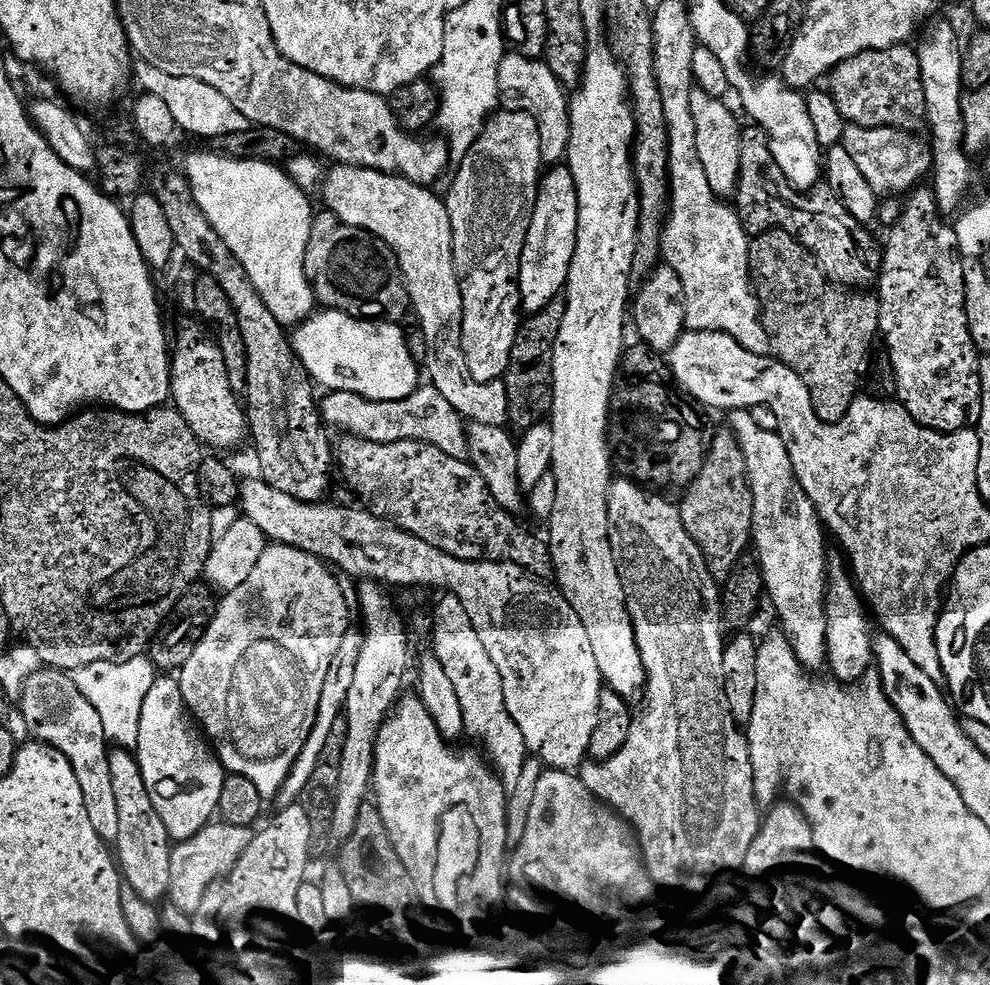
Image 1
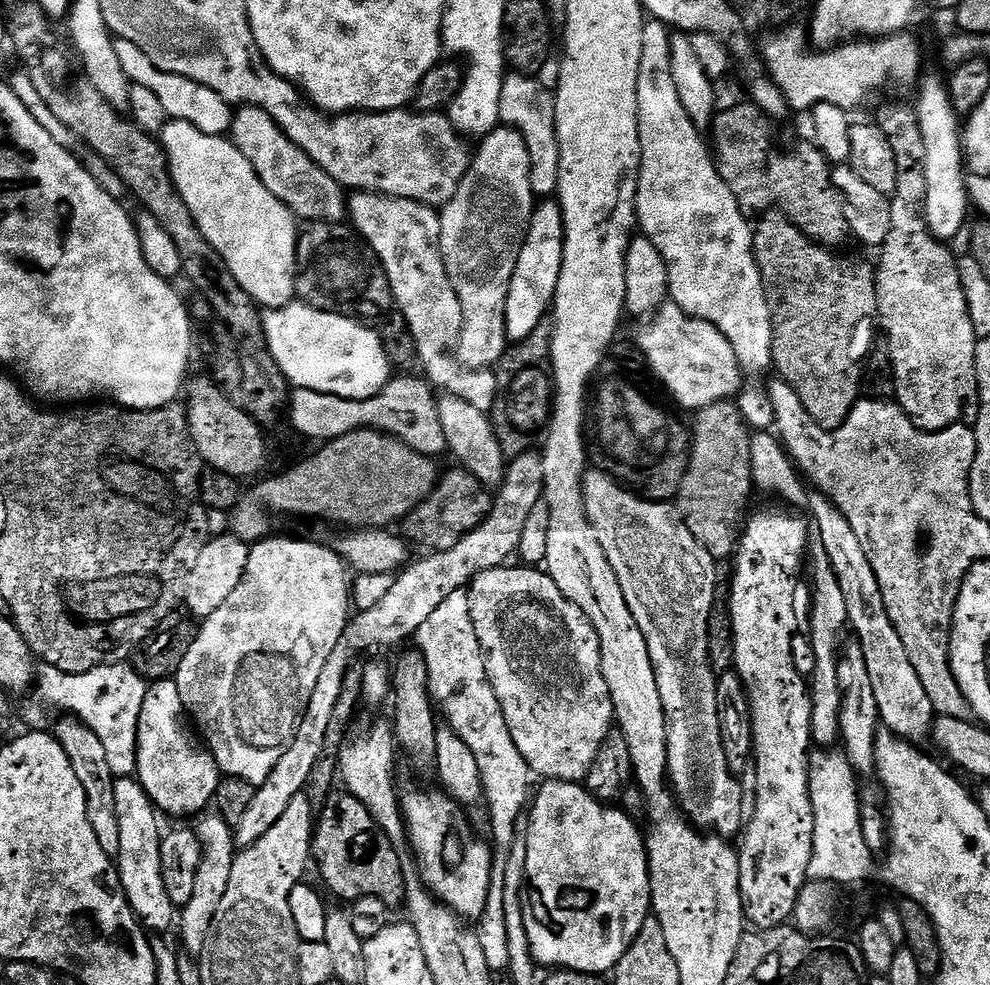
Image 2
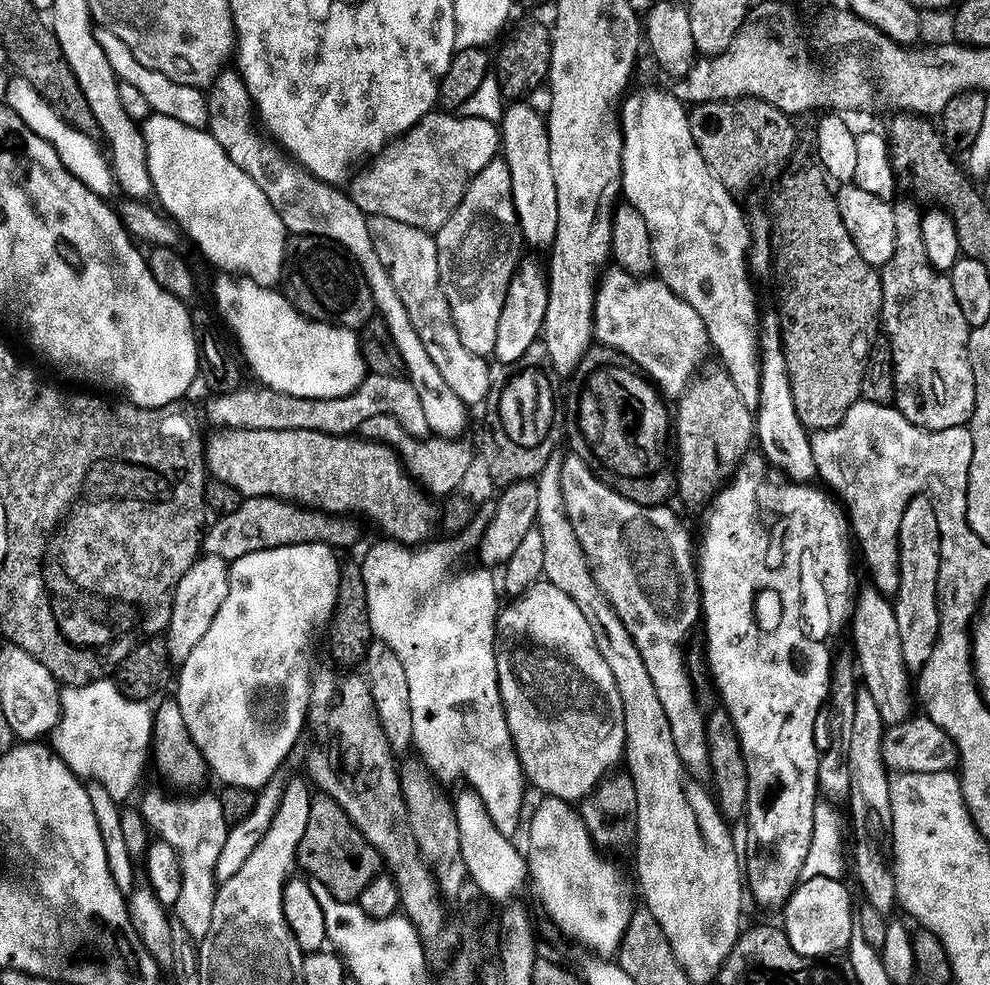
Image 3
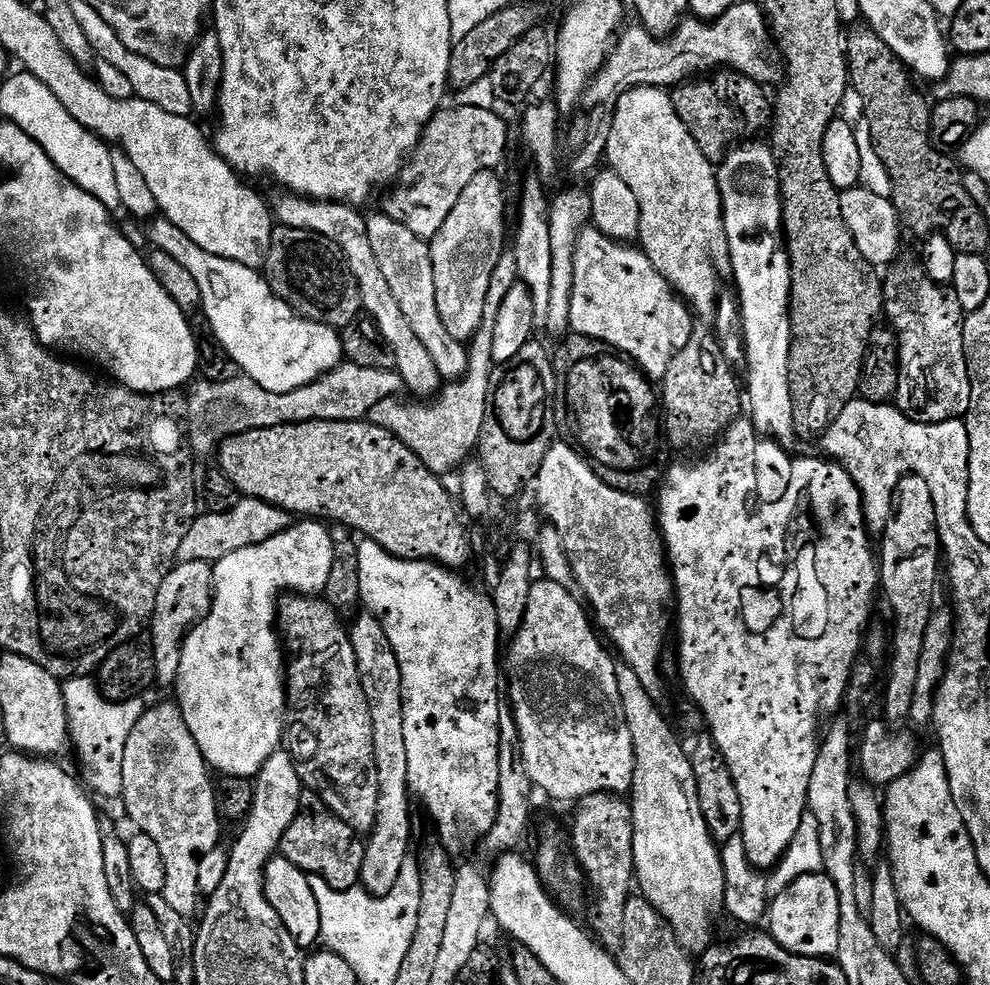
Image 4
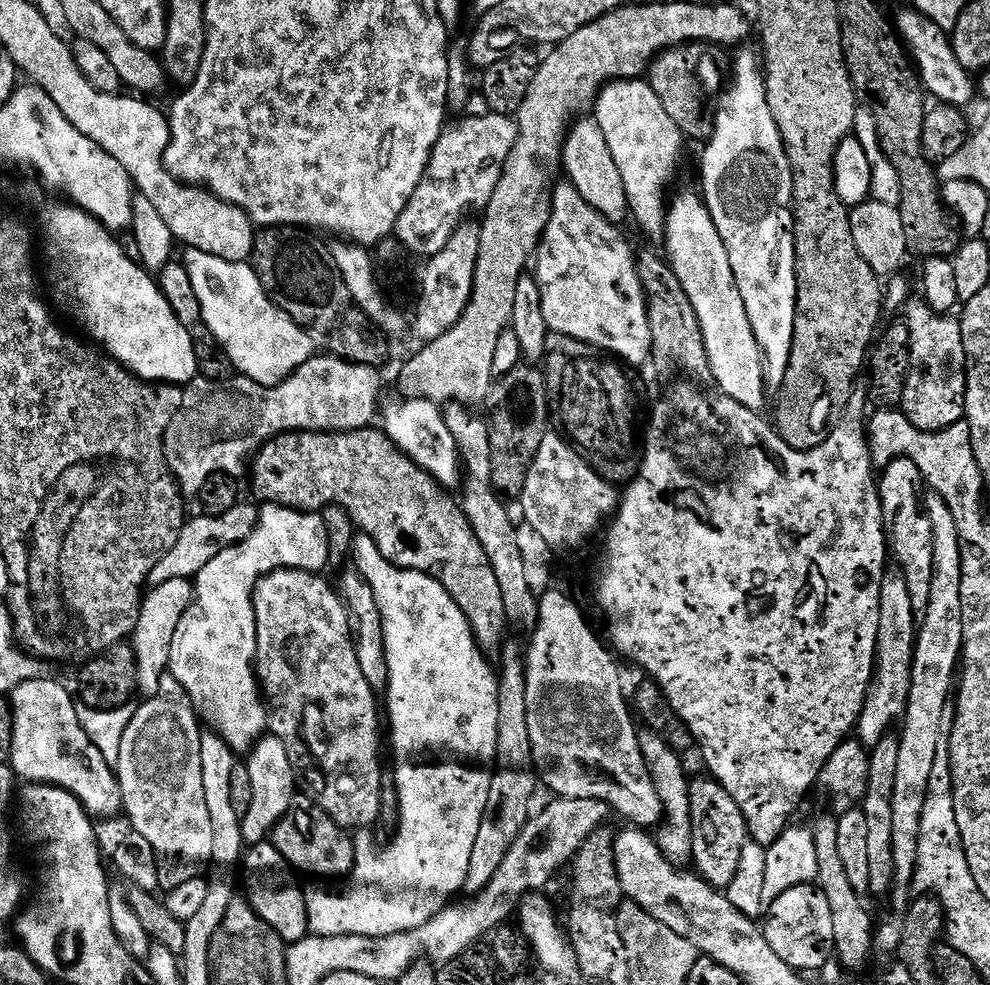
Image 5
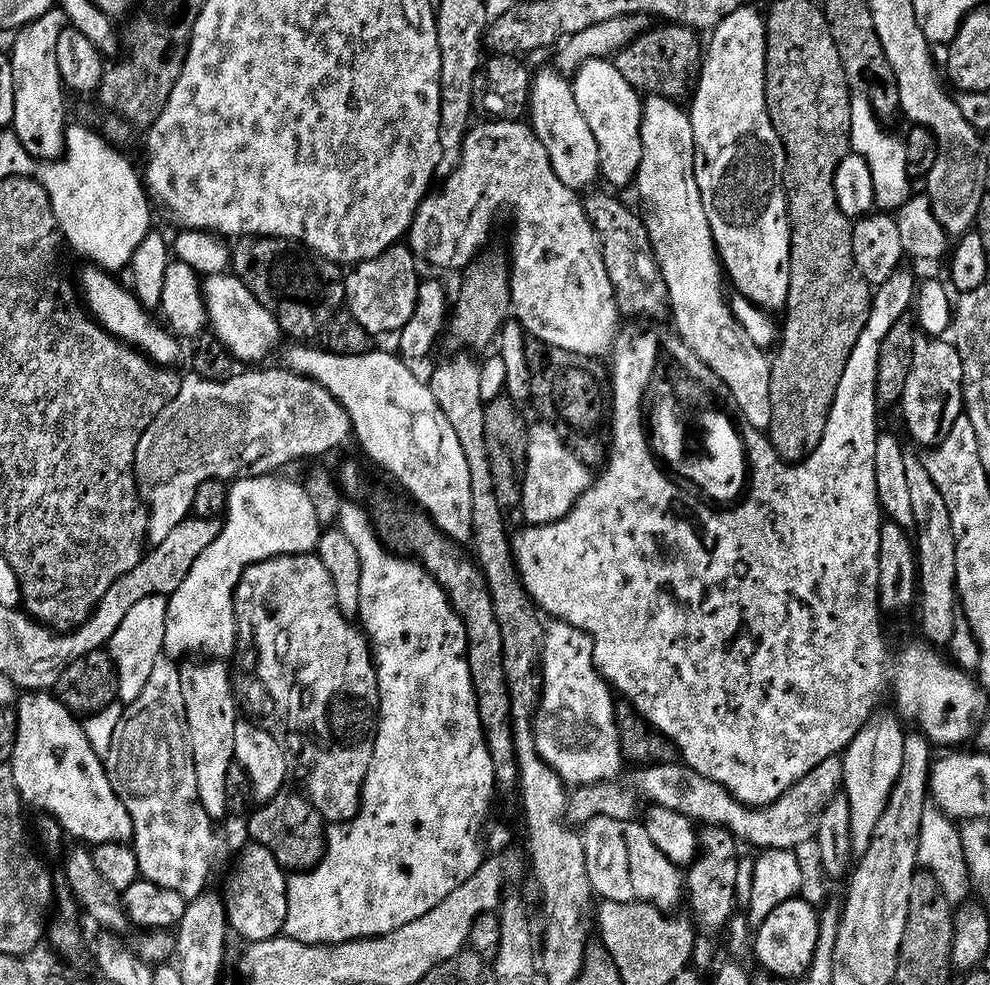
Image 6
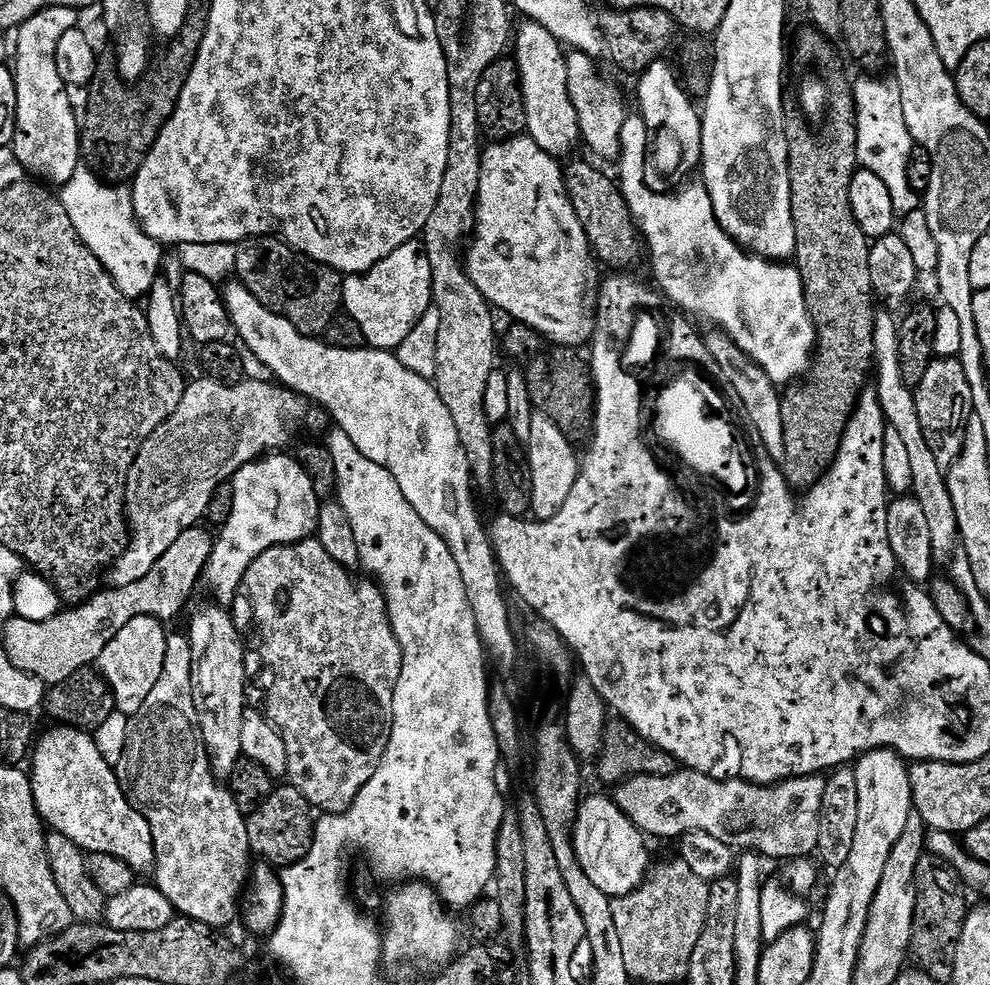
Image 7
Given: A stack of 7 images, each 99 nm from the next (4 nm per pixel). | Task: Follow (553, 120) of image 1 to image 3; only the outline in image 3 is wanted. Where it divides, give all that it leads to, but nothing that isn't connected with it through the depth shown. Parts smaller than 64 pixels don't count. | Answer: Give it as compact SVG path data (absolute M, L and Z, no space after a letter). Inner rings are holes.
M509 103L505 107L502 154L510 166L512 197L525 241L551 249L558 234L558 185L554 182L554 166L550 166L548 122L542 112L528 104Z

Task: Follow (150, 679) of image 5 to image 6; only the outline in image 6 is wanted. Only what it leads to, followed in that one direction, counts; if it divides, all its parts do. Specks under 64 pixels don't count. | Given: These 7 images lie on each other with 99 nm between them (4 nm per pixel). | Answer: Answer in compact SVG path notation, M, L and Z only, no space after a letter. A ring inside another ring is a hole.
M166 596L142 598L138 606L134 606L122 618L118 630L110 641L110 655L116 663L116 690L119 699L125 705L133 704L146 690L146 682L150 682L150 673L154 670L154 662L165 655L164 639L166 638L166 618L168 617L168 601Z

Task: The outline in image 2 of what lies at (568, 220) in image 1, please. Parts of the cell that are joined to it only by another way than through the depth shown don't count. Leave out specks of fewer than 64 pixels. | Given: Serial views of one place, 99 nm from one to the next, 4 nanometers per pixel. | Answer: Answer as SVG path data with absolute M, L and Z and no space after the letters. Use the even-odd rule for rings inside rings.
M548 198L535 205L524 245L514 266L514 278L510 278L506 298L506 330L509 341L523 342L529 339L535 333L532 331L539 326L540 319L549 315L552 299L556 296L563 249L564 219L560 205L555 199Z

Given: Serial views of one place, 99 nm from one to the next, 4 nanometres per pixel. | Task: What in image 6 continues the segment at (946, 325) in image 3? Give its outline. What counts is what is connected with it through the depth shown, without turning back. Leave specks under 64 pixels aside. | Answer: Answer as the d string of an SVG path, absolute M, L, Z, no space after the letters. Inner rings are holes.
M920 338L914 346L914 358L912 359L912 373L906 382L906 390L900 403L900 411L904 414L904 420L909 434L918 443L931 450L939 447L940 443L949 436L949 431L959 416L966 412L966 395L964 396L964 384L966 388L966 373L964 370L964 358L956 348L955 343L944 338Z

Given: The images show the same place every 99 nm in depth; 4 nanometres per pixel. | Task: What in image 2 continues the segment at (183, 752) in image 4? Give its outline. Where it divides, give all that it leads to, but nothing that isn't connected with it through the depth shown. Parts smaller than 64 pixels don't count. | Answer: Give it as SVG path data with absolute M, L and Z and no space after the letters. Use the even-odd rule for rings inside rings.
M219 814L208 815L201 815L200 825L195 825L194 828L201 845L200 865L196 870L194 892L190 894L190 902L182 906L178 916L178 928L180 924L180 932L184 935L183 951L193 958L199 957L202 946L206 946L206 938L214 922L214 914L218 914L218 906L222 906L226 886L230 886L230 870L234 859L233 829Z

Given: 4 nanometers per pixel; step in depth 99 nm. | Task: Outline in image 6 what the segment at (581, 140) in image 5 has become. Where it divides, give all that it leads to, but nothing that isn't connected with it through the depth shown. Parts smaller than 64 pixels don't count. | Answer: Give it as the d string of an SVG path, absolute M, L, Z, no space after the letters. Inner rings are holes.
M553 67L546 68L533 75L530 93L530 127L537 138L546 146L546 154L550 154L550 162L554 174L568 188L573 190L587 189L601 179L600 151L594 138L594 130L586 118L582 118L582 110L578 110L578 102L572 93L571 81Z

